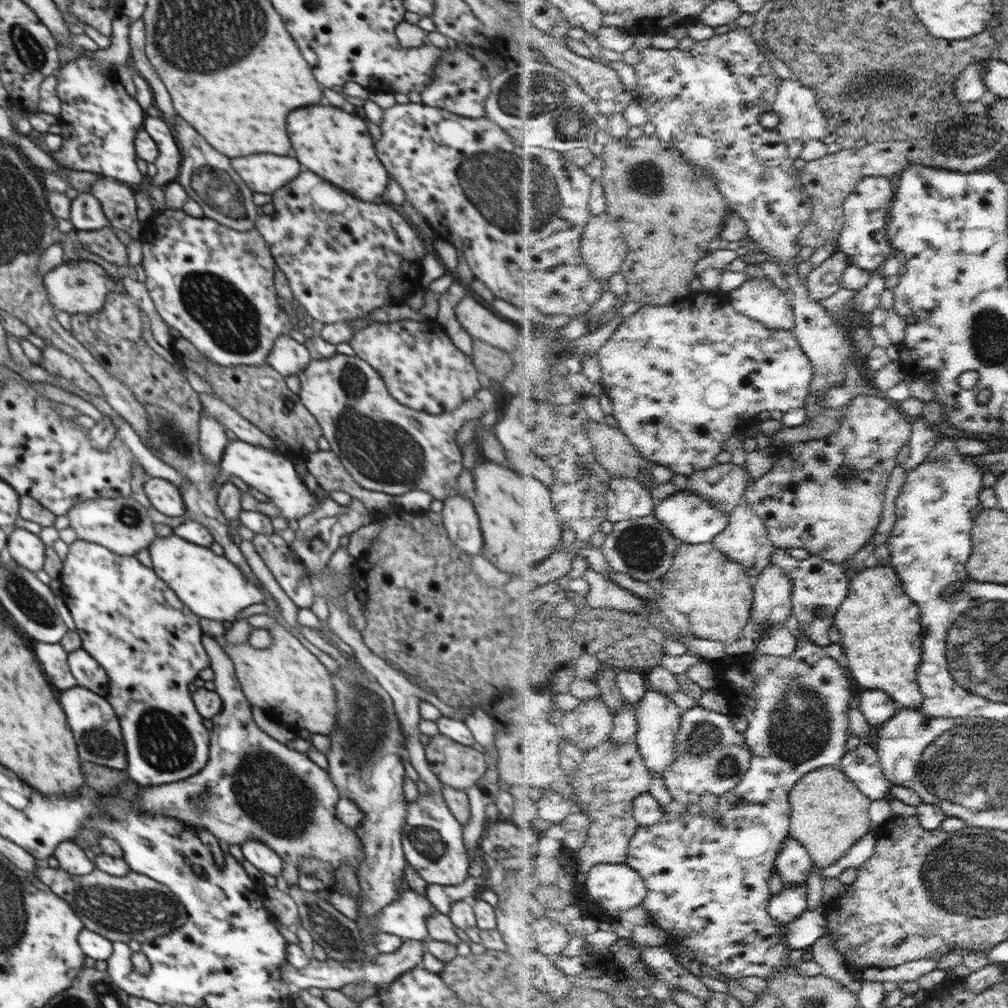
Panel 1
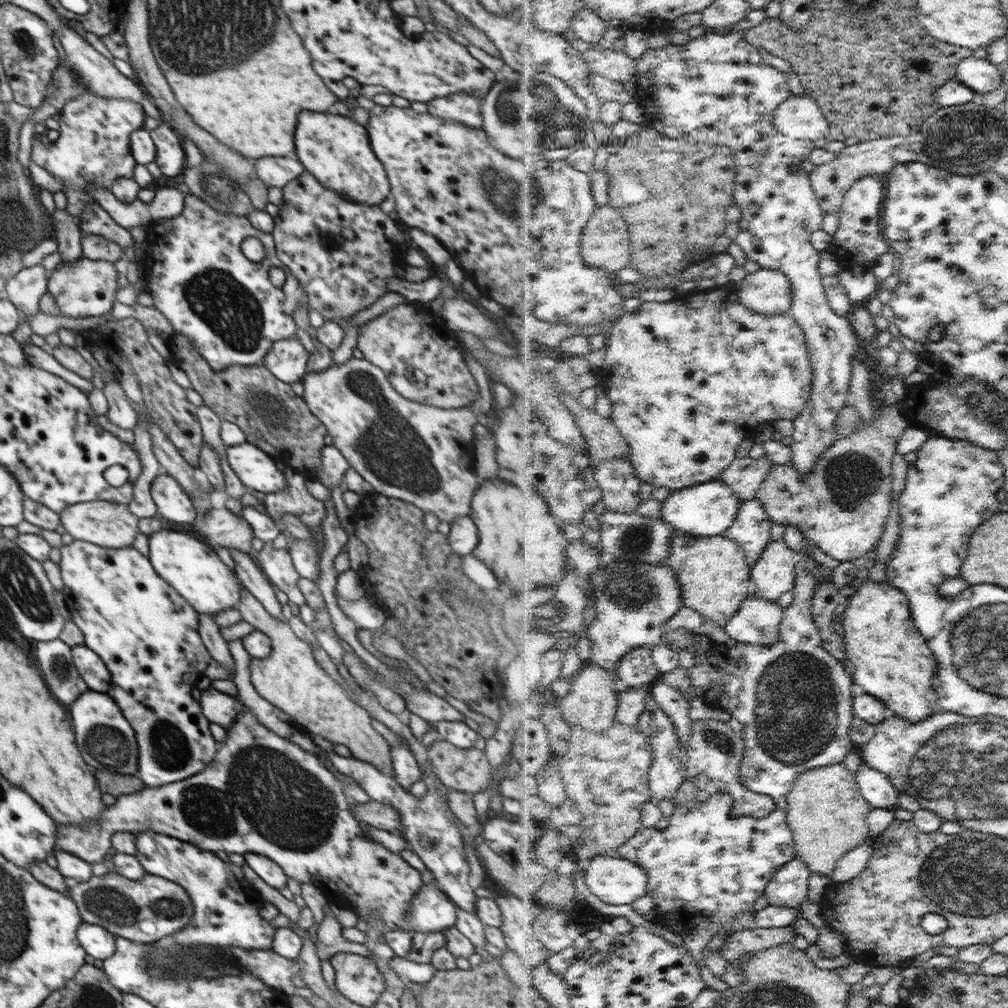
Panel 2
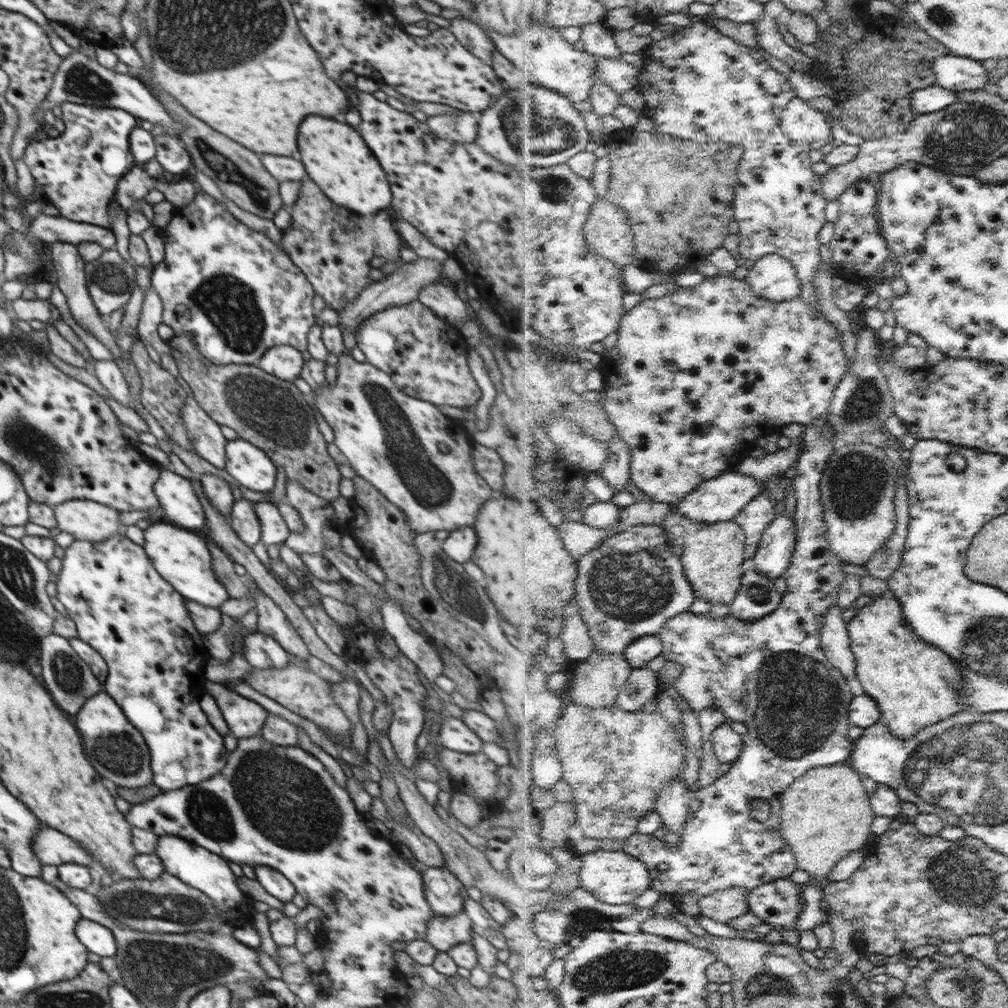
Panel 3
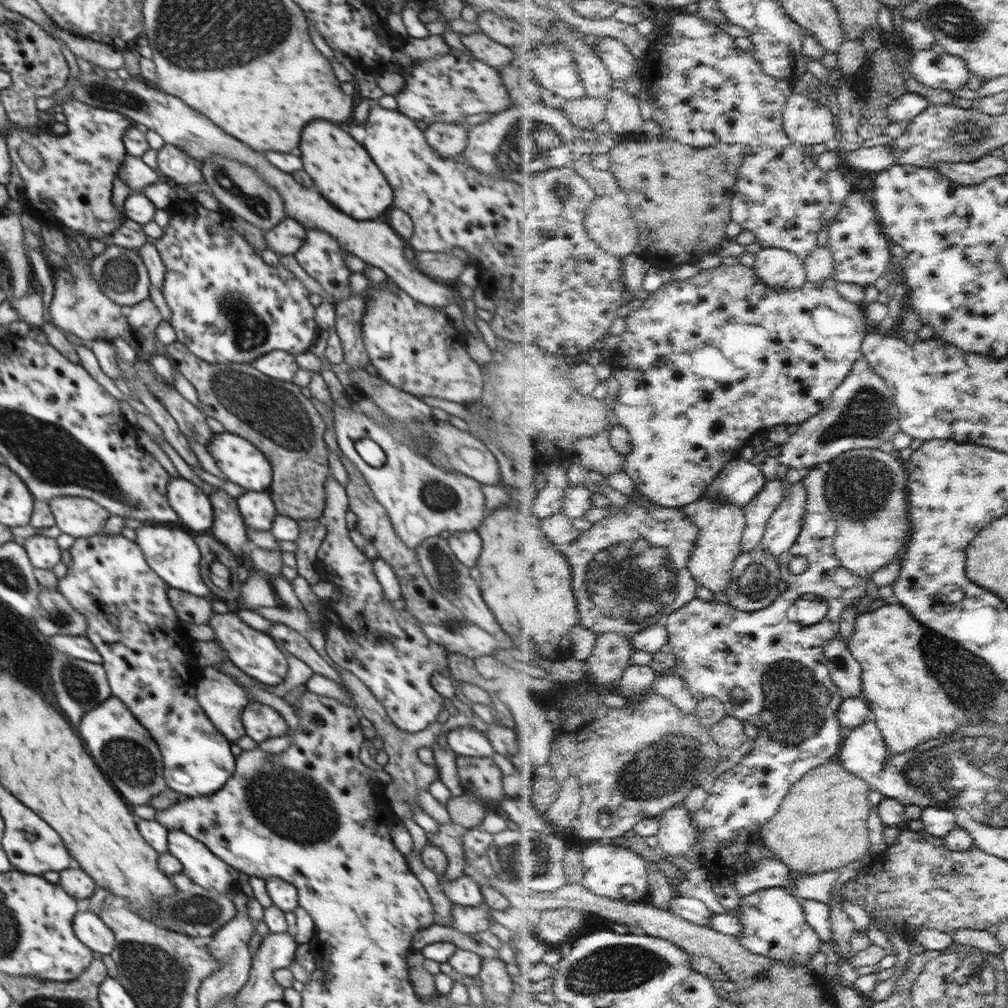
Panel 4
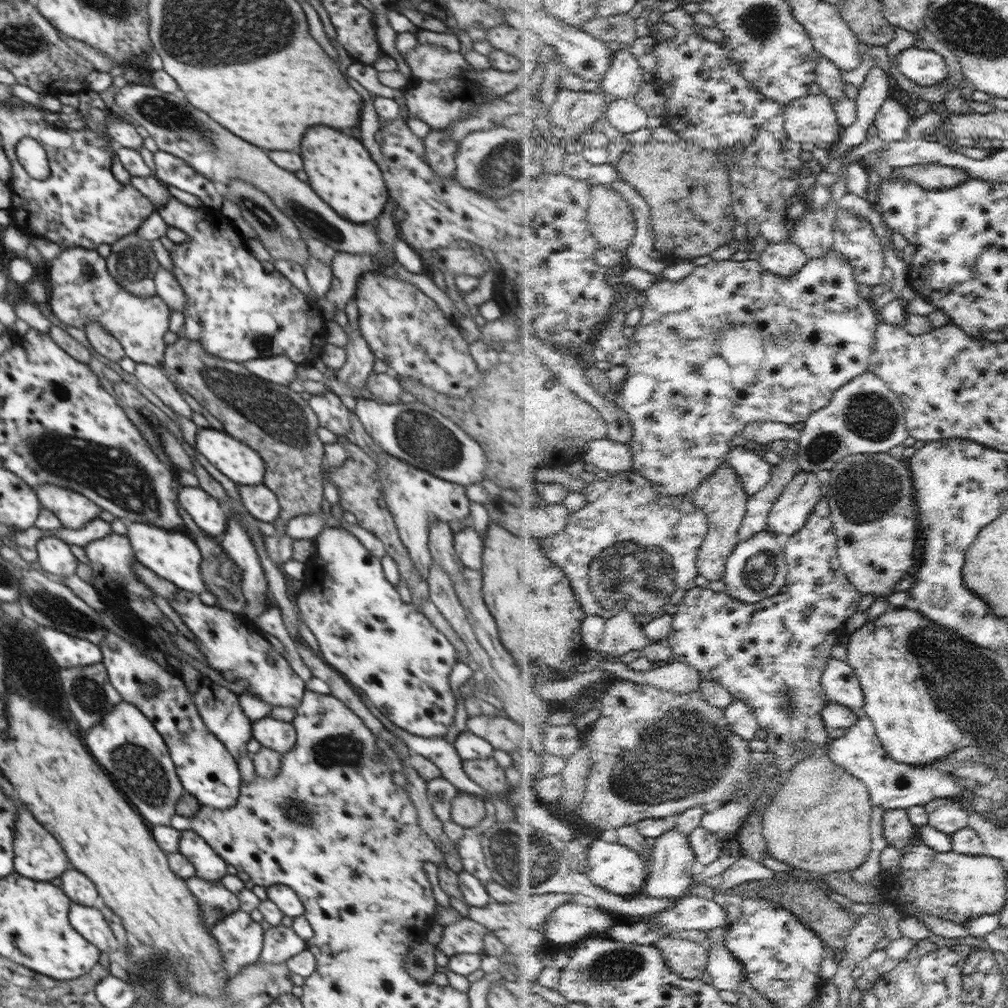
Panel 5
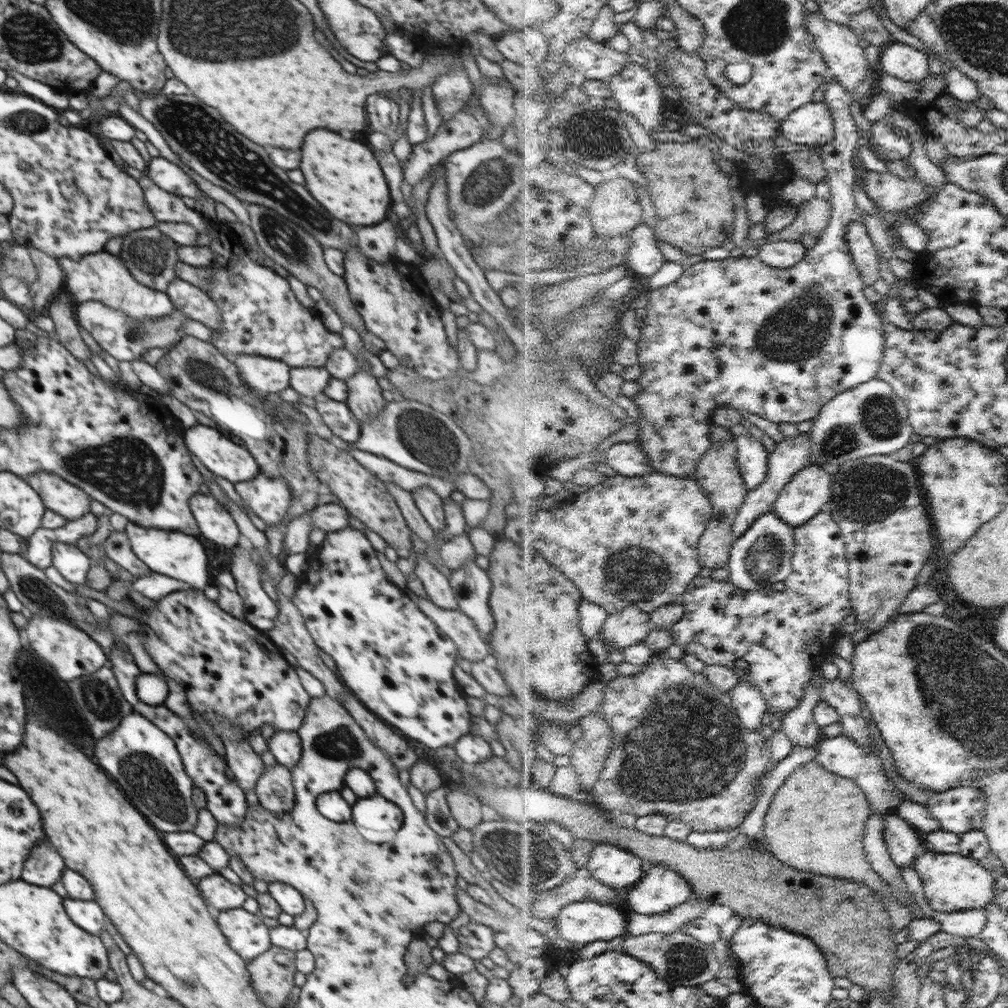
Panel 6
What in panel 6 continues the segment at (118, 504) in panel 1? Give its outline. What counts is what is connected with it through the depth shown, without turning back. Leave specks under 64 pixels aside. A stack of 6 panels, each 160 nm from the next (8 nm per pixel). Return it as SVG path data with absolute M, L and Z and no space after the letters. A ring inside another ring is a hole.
M48 471L26 476L25 481L40 495L47 509L64 516L68 521L90 513L91 497L81 488Z

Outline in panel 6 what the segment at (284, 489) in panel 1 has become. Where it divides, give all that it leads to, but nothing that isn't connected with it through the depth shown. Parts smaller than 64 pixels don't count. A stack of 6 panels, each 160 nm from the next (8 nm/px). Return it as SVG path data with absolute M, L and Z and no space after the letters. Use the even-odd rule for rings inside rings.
M198 423L192 426L192 428L187 428L183 431L183 439L187 449L216 476L237 483L252 480L260 474L260 467L256 459L250 454L250 451L241 444L236 444L234 440L228 439L214 427Z

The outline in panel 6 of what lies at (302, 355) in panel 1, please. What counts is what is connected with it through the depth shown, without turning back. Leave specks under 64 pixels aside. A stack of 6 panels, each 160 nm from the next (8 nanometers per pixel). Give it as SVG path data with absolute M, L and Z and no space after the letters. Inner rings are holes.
M240 354L233 358L240 378L260 396L274 397L289 387L291 367L283 361Z

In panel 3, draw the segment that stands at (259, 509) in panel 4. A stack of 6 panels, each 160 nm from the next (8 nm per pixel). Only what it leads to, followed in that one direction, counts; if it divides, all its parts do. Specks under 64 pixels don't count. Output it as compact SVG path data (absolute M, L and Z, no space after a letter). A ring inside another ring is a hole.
M242 498L233 504L229 513L231 527L249 547L261 540L261 524L254 505L252 501Z

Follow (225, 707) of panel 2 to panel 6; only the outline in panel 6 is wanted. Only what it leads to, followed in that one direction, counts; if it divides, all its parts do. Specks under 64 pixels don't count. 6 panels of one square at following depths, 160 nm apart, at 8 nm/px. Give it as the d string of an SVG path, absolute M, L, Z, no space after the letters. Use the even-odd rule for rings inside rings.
M275 730L267 746L276 761L292 771L302 756L301 738L294 730Z

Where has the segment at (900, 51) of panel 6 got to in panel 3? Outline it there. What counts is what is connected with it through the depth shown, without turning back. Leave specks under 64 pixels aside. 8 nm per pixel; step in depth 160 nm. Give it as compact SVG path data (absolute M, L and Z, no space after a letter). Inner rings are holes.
M954 53L935 62L937 84L952 91L988 89L989 82L982 61Z

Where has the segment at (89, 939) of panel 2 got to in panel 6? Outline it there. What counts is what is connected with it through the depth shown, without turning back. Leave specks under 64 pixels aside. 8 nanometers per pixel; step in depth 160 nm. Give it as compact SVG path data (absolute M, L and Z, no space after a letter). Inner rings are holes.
M64 899L64 909L74 924L82 930L100 936L101 930L108 924L107 917L95 901Z

